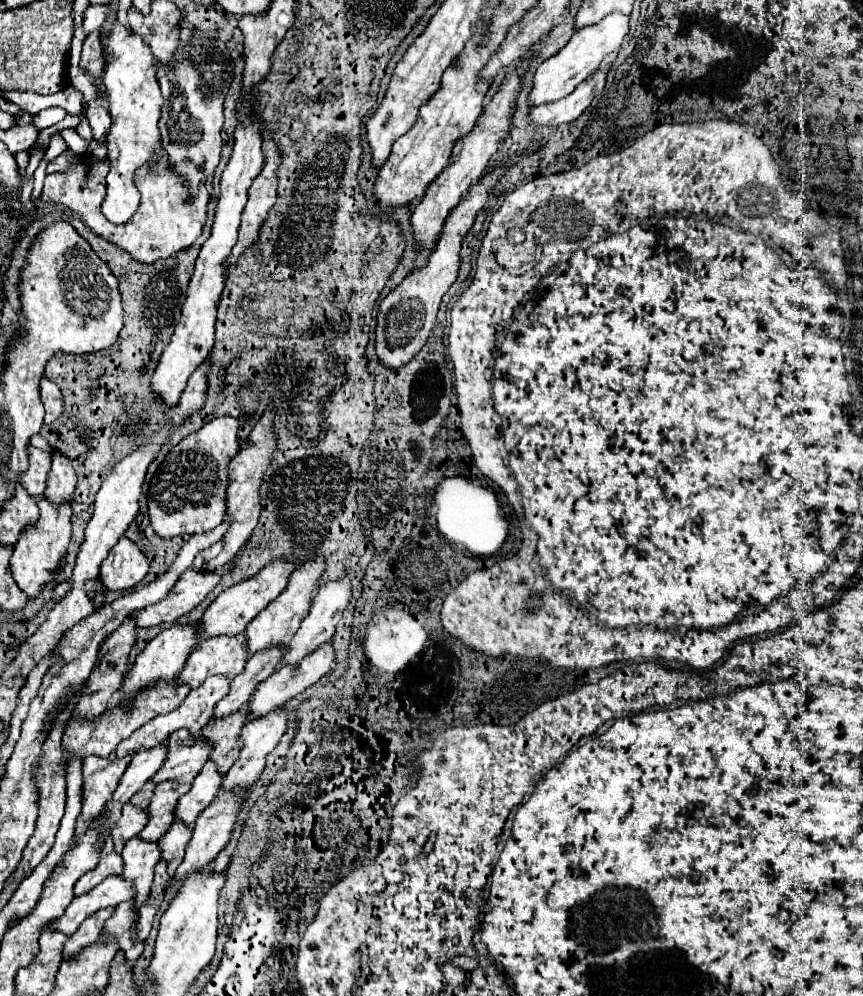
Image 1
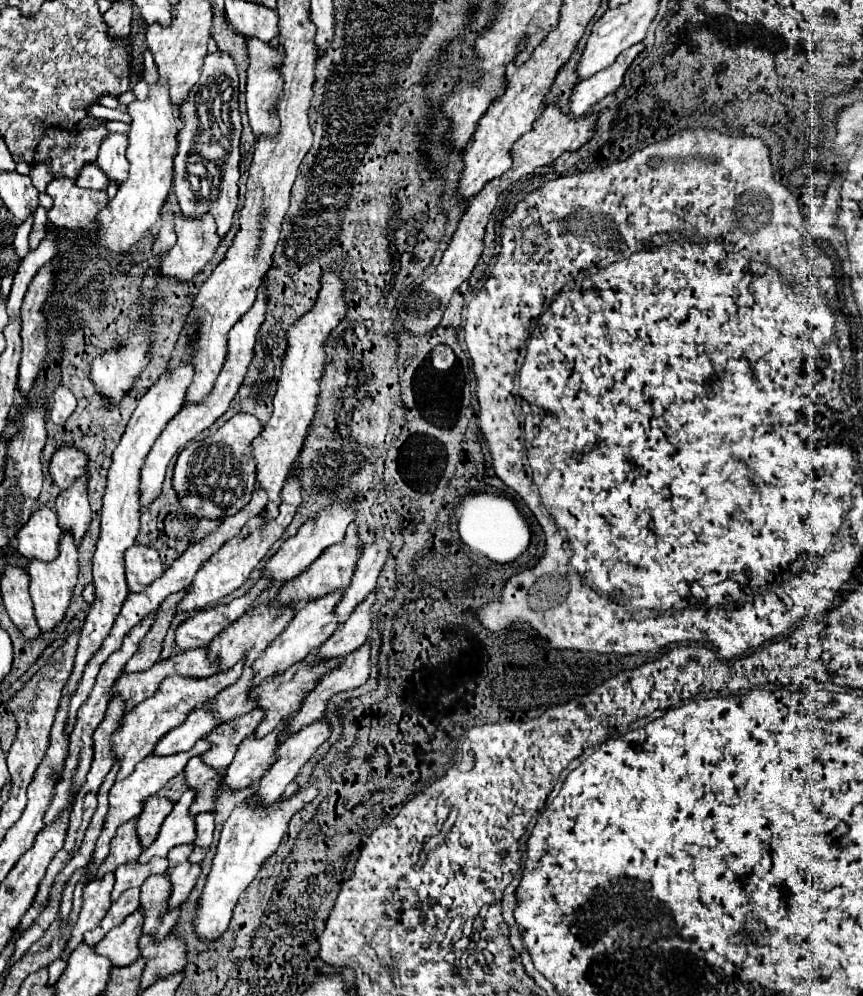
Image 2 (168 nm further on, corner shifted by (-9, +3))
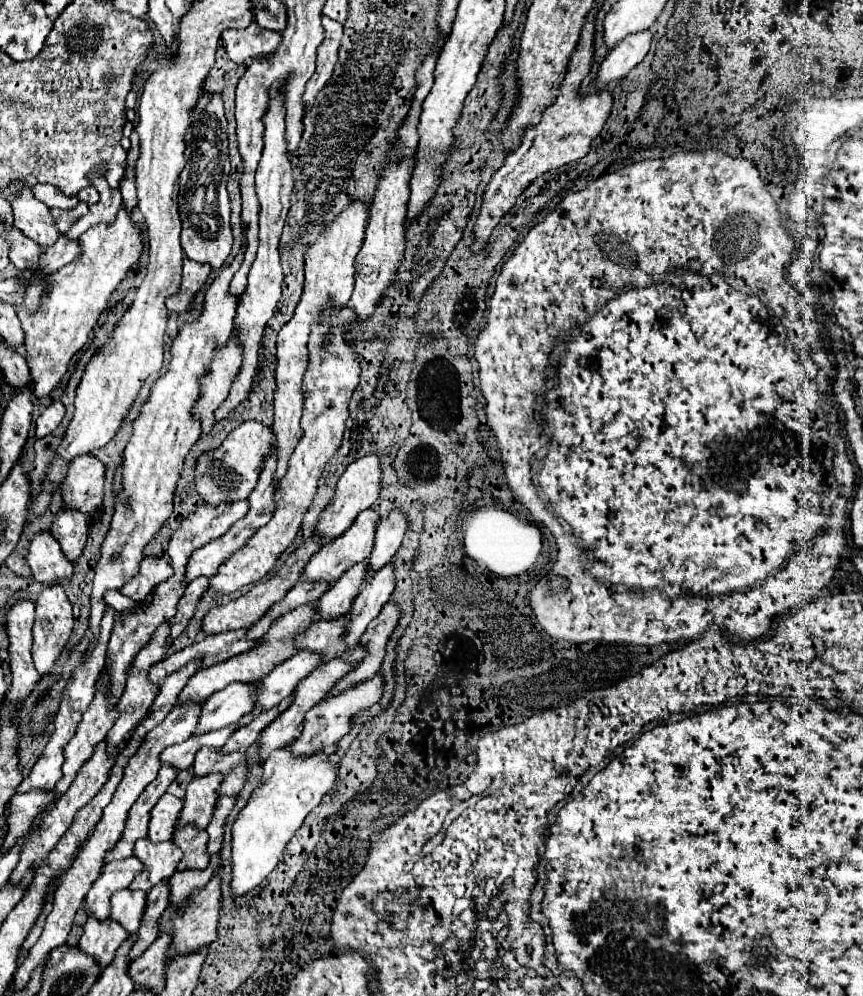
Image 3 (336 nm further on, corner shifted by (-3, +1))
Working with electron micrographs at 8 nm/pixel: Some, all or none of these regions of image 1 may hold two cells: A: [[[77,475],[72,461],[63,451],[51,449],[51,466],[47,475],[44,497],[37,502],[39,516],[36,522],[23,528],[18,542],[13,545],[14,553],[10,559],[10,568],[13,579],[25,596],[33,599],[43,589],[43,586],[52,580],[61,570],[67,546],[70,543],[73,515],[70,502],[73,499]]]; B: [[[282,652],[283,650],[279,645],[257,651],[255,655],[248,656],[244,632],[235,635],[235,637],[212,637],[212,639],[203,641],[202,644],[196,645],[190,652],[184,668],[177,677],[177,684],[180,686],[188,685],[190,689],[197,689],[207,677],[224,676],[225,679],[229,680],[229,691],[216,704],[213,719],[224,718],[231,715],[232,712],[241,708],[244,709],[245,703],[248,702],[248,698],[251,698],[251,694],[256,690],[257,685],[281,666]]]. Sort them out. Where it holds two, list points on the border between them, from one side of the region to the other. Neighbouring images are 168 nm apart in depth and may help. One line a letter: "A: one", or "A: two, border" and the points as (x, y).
A: two, border (44, 495), (53, 504), (62, 504), (65, 501), (69, 503)
B: two, border (249, 656), (242, 670), (229, 680)

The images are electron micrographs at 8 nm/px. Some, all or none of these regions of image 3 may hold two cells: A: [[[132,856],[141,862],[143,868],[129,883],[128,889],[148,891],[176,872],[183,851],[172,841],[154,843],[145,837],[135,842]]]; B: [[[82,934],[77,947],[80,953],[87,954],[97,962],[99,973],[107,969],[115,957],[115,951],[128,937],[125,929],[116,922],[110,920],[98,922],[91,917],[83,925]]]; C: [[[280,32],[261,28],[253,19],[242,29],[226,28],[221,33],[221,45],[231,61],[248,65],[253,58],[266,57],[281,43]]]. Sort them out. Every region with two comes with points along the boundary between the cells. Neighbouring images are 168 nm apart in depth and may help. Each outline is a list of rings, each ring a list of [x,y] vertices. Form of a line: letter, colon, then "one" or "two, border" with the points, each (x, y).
A: one
B: one
C: one

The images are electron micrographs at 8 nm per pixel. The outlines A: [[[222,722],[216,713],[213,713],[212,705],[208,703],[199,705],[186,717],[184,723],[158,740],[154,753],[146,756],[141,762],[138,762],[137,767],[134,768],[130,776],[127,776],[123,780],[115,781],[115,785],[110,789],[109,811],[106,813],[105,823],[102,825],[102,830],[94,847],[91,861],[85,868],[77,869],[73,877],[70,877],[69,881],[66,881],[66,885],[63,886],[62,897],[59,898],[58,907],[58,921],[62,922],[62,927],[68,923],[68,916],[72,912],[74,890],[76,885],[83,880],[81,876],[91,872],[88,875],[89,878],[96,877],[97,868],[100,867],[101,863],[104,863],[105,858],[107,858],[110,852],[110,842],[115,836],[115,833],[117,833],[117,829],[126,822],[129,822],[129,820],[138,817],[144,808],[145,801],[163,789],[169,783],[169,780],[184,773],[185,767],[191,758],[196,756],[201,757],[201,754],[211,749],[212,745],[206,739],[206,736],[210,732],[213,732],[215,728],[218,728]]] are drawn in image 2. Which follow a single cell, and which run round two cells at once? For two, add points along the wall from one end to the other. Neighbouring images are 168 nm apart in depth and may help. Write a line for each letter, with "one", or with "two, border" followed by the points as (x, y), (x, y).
A: two, border (205, 739), (199, 739), (186, 751), (162, 755), (154, 753)

